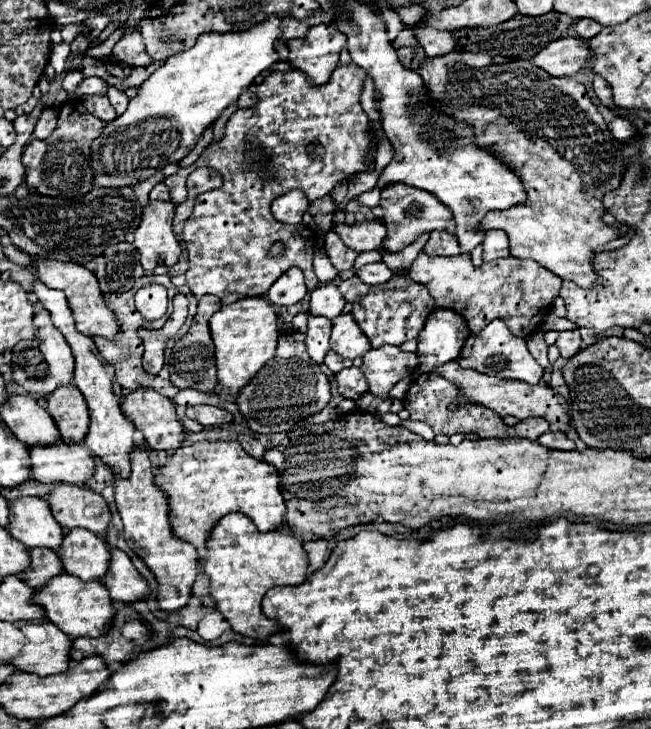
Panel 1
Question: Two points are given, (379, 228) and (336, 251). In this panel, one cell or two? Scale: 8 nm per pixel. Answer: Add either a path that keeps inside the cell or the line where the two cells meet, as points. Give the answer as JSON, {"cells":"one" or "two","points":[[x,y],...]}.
{"cells":"two","points":[[332,228],[333,231],[339,234],[343,243],[358,254]]}

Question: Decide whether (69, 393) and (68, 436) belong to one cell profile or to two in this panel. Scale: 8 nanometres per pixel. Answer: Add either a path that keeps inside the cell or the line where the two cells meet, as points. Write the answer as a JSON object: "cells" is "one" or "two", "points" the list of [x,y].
{"cells":"one","points":[[73,415]]}

